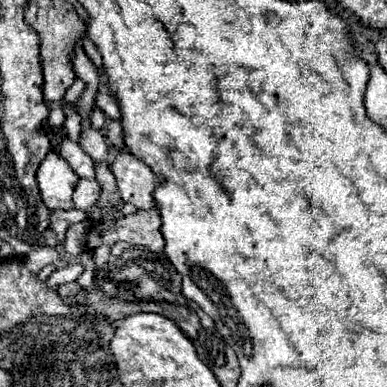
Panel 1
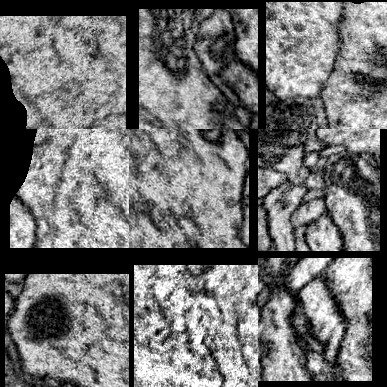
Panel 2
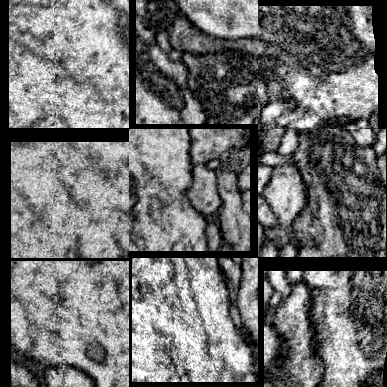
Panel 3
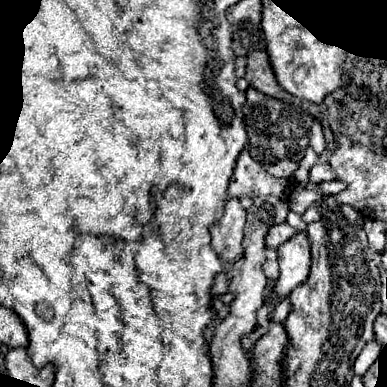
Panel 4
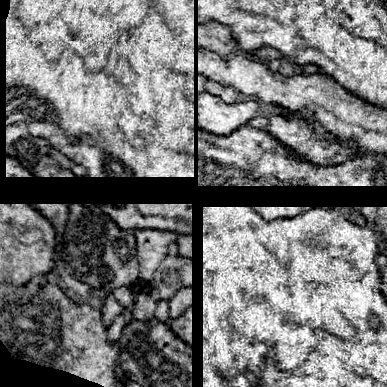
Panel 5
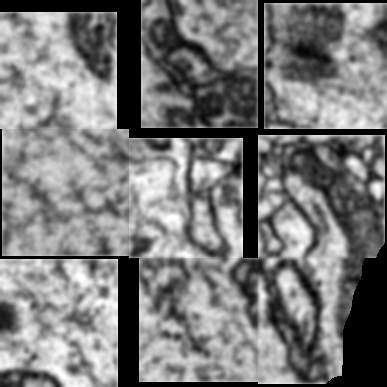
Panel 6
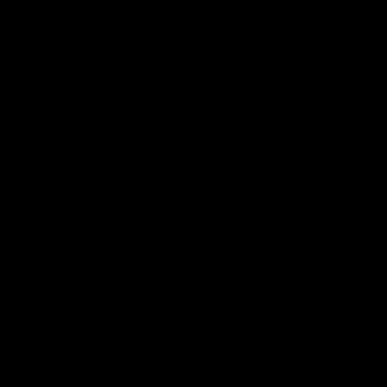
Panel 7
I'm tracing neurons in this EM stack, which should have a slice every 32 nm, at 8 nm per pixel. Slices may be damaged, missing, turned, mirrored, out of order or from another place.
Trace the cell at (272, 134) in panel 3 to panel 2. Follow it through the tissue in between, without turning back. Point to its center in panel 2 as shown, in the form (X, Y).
(316, 179)

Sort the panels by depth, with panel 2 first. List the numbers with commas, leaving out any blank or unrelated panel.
2, 6, 5, 4, 3, 1

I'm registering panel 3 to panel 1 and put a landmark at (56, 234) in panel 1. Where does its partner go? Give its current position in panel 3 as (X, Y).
(291, 139)

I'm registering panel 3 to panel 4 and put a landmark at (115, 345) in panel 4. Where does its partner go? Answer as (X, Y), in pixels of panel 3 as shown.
(162, 359)

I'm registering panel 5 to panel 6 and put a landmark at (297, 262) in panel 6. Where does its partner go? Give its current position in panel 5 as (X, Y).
(256, 134)

